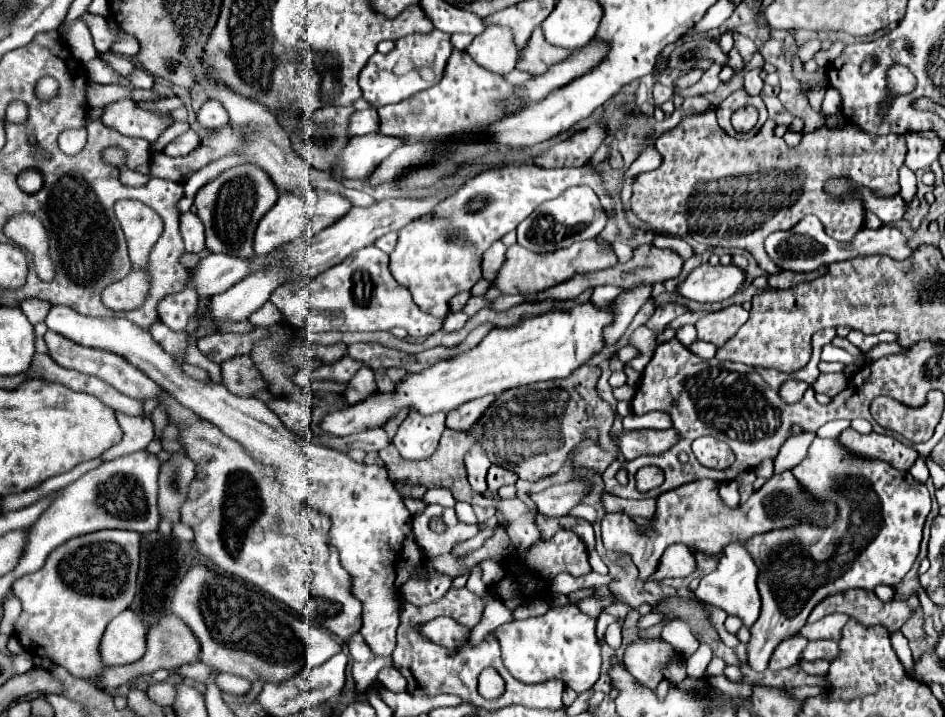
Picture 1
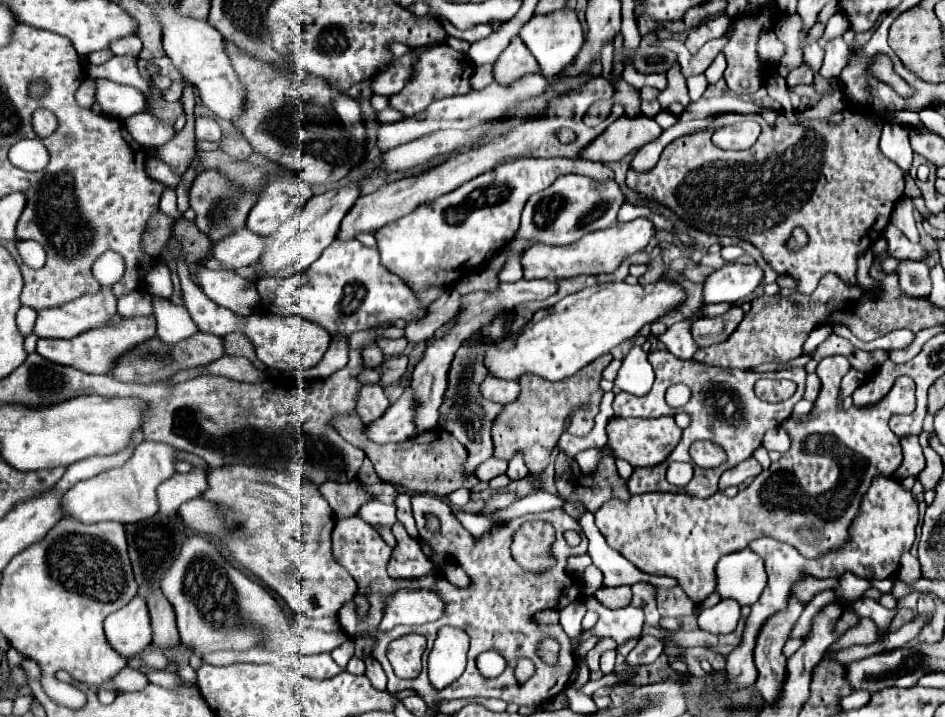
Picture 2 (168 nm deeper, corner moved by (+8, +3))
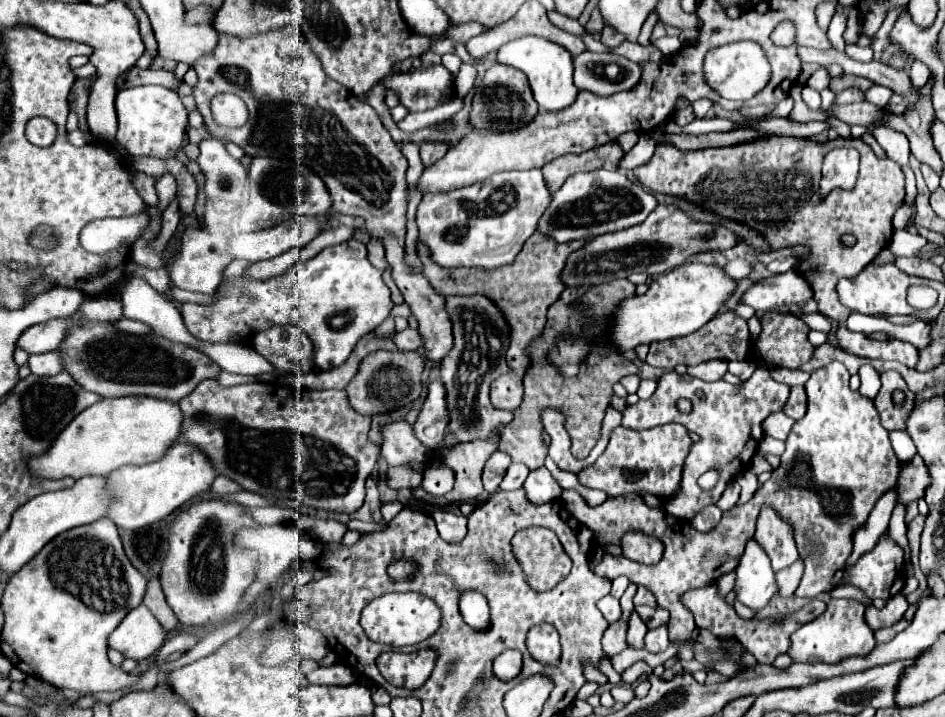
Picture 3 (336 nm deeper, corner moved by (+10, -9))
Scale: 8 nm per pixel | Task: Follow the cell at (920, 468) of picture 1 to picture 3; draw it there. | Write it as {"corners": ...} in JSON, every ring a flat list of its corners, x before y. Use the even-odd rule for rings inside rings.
{"corners":[[898,502,898,504,896,504,896,510,894,510,894,514,892,514,892,522,890,522,888,530,890,530,890,534,894,536,894,540,896,540,898,544,902,544,902,548,904,548,906,554,908,554,908,540,906,540,906,522,904,522,904,516,906,516,906,506,904,506,902,502]]}

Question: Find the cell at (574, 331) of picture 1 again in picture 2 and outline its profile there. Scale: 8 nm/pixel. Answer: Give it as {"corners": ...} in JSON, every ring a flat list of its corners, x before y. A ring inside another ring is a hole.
{"corners":[[668,278,650,282,646,286,608,282,584,288,562,298,548,310,538,310,524,326,524,332,506,340,498,340,498,344,490,346,484,358,488,376,506,380,520,378,522,374,538,374,546,380,570,378,594,358,610,352,610,348,622,344,624,340,634,338,642,326,678,310,684,302,684,288]]}

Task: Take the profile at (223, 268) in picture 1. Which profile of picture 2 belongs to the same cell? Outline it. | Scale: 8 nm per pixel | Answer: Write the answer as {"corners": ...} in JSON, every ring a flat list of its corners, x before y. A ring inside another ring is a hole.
{"corners":[[240,228,234,234,222,238,214,246,214,258,218,258,230,270,236,270,240,266,258,262,264,248,266,248,264,236,258,236,258,234,250,232,248,228]]}

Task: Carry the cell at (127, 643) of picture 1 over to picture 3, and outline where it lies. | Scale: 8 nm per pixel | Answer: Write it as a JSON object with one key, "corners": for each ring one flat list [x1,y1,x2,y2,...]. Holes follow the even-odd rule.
{"corners":[[140,604,130,610,118,628,108,636,108,646,122,652,126,658,144,660,150,658,162,644,166,632,154,618,154,614]]}

